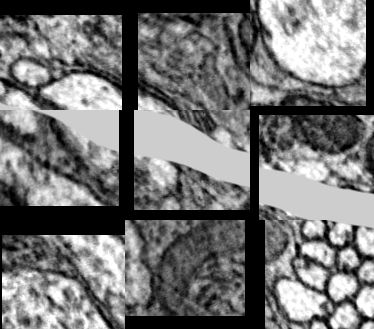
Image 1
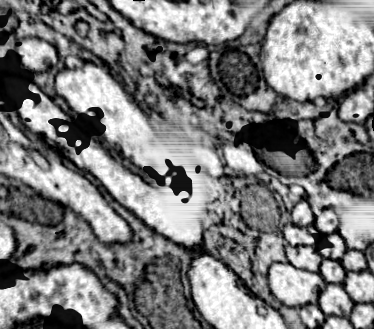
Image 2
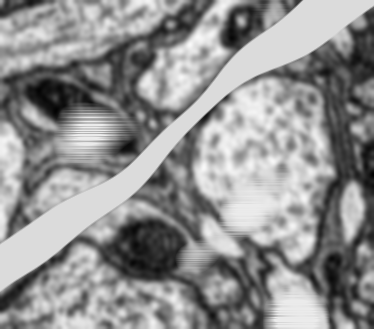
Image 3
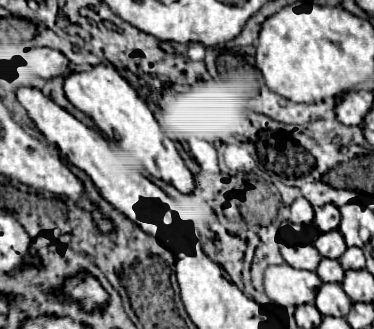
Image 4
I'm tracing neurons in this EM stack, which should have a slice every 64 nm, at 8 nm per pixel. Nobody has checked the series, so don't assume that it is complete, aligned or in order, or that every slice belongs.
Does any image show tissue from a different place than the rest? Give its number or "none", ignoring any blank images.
3

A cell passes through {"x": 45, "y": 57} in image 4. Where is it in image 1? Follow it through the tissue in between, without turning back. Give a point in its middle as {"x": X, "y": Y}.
{"x": 30, "y": 73}

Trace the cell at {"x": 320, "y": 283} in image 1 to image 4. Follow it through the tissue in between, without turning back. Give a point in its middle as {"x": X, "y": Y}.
{"x": 301, "y": 257}

